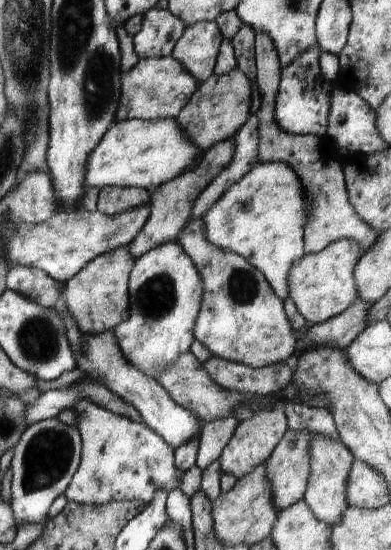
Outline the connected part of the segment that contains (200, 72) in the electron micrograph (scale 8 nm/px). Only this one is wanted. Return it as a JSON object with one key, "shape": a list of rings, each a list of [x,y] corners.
{"shape":[[[202,21],[186,27],[178,39],[172,56],[199,81],[214,73],[223,37],[215,22]]]}

